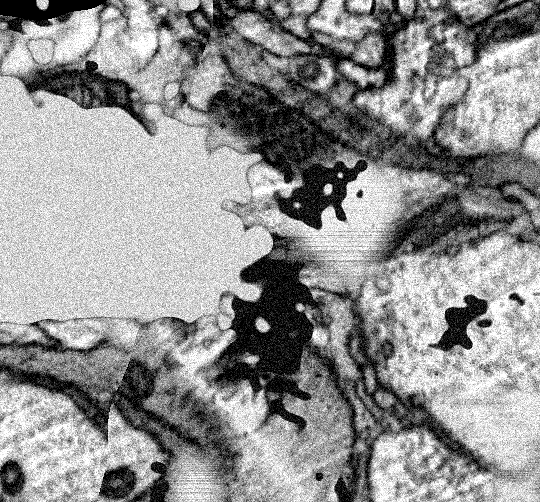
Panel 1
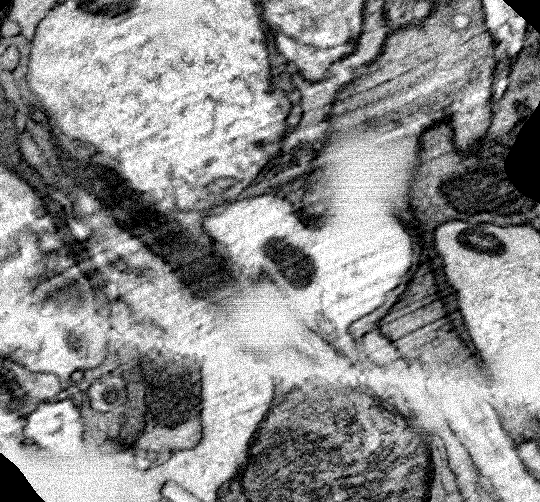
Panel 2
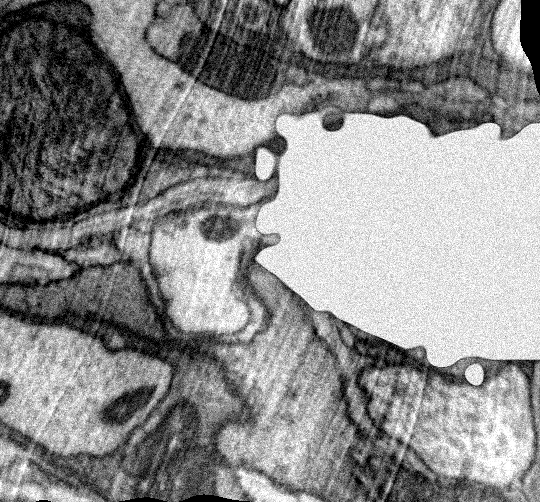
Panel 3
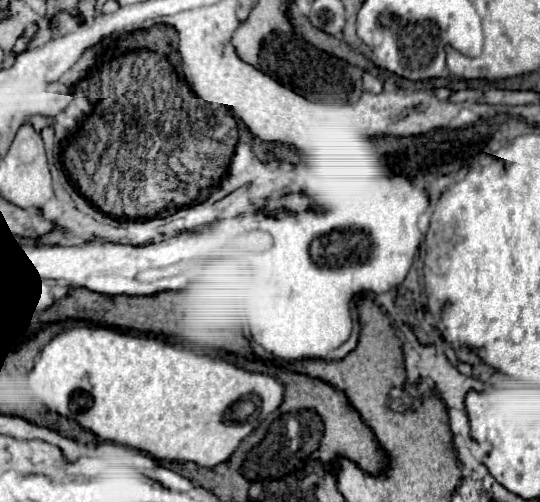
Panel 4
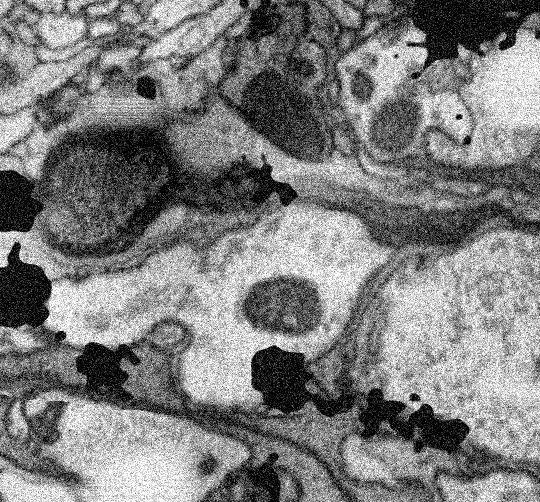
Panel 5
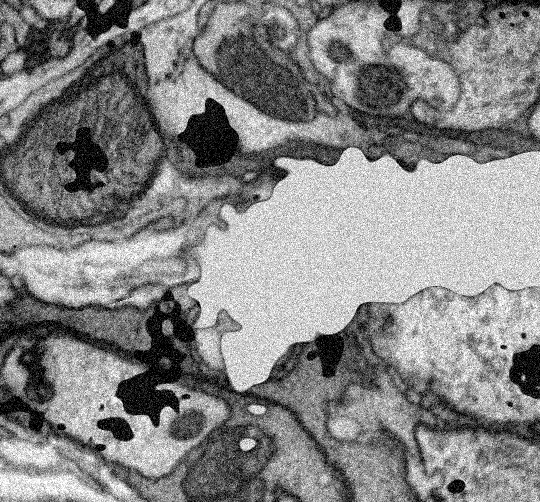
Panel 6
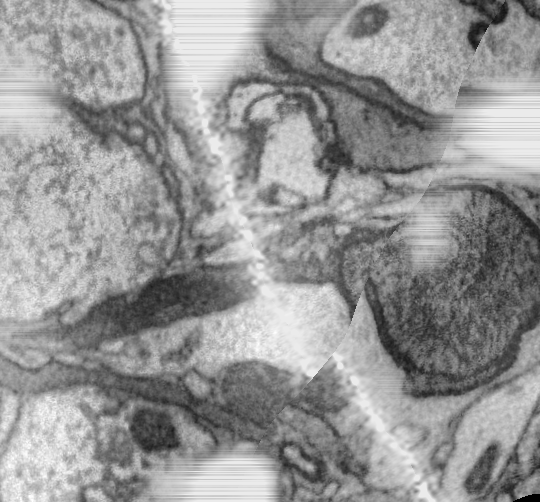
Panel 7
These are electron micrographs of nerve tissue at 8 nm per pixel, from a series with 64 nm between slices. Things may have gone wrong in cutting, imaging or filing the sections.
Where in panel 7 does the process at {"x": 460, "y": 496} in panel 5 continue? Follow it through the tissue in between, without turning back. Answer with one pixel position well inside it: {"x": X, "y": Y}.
{"x": 43, "y": 35}

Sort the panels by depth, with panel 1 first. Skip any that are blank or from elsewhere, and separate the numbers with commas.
1, 7, 3, 2, 4, 6, 5

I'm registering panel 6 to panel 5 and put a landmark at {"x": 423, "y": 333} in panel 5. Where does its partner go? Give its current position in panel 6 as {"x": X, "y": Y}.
{"x": 443, "y": 294}

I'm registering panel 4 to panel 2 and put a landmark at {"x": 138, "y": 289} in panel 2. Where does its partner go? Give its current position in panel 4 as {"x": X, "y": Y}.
{"x": 383, "y": 110}

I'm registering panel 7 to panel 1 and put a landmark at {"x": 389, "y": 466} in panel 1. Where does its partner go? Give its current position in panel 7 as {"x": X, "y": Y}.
{"x": 128, "y": 75}

